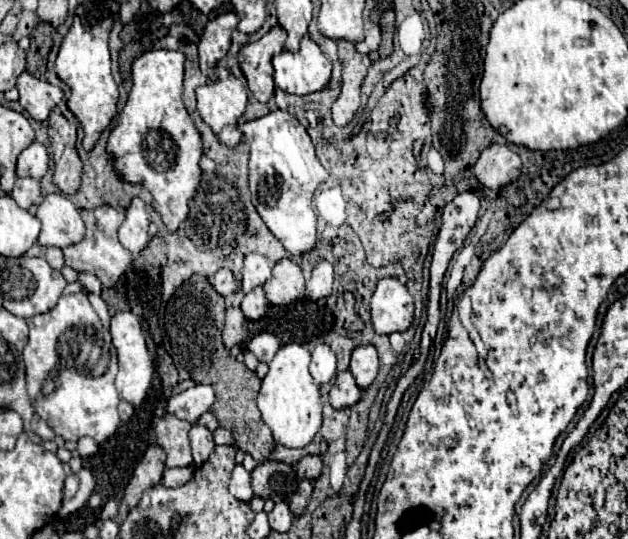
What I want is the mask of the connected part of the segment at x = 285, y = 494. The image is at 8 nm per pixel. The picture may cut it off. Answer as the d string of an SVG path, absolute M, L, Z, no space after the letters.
M265 460L257 464L251 472L253 492L261 498L271 498L273 502L287 502L297 490L297 476L289 464Z

